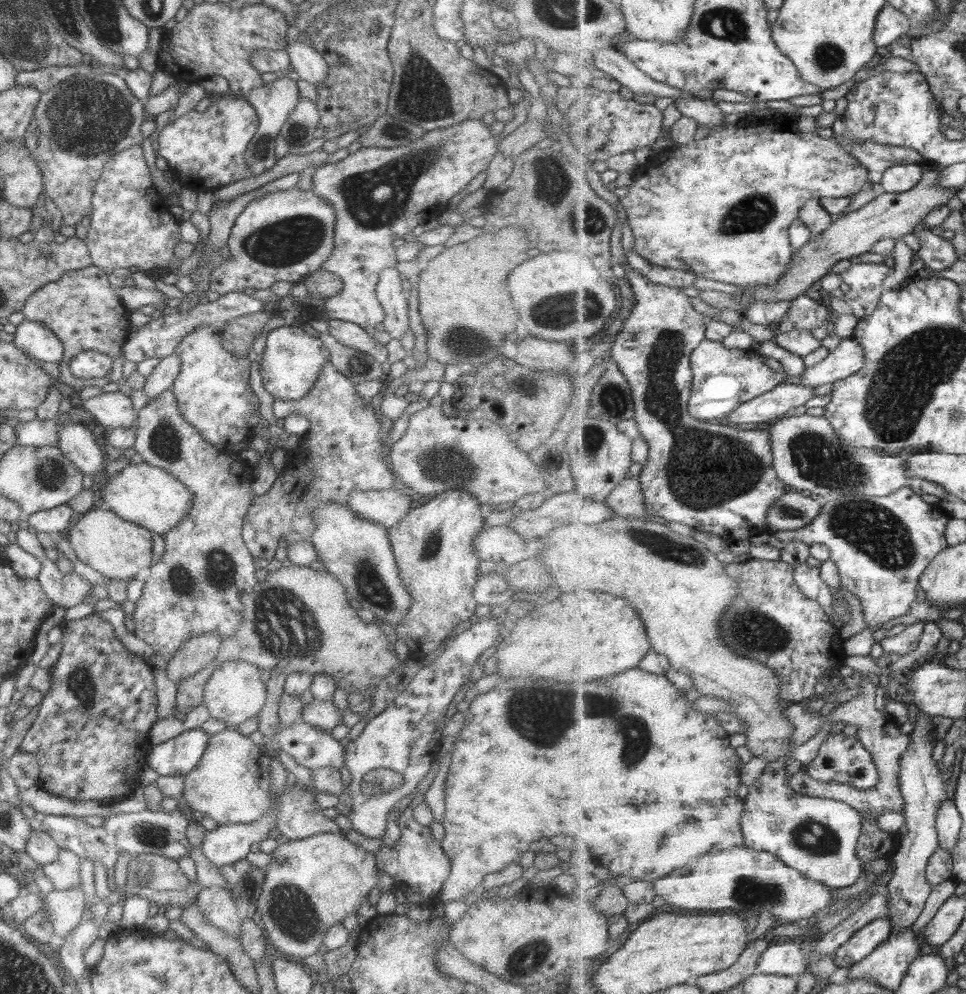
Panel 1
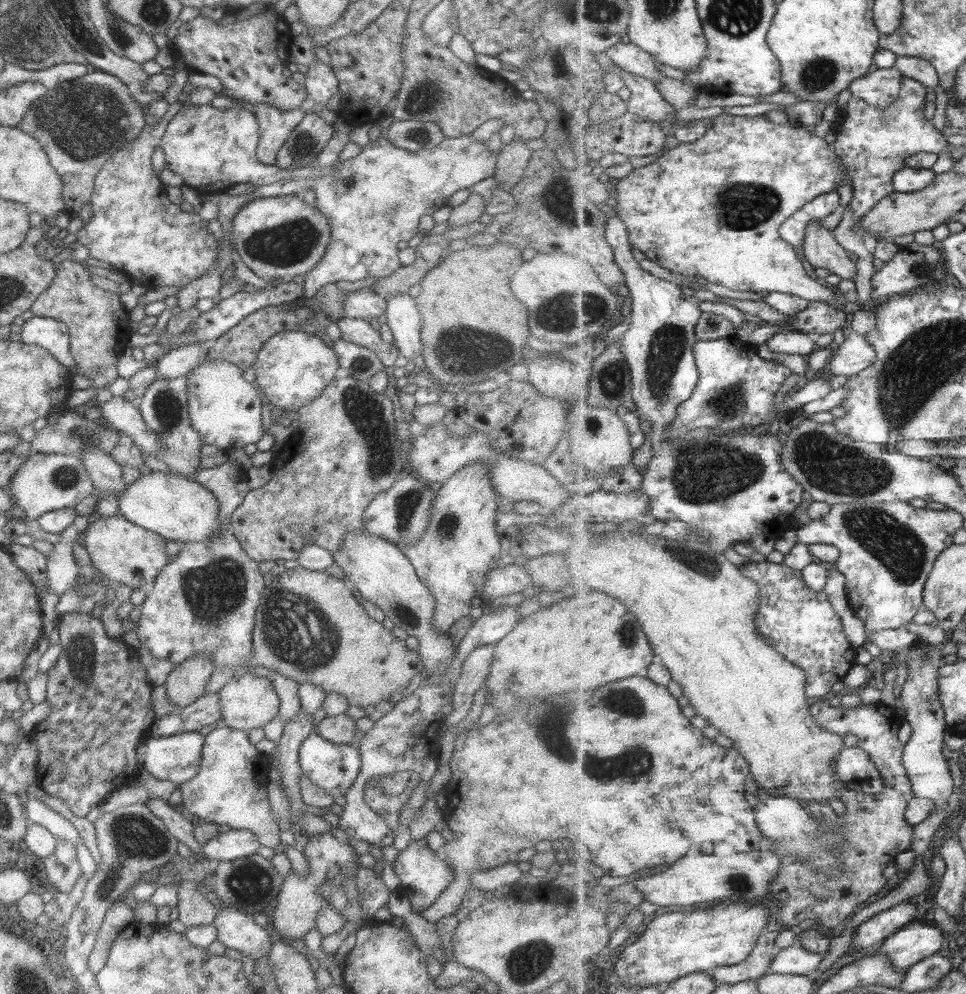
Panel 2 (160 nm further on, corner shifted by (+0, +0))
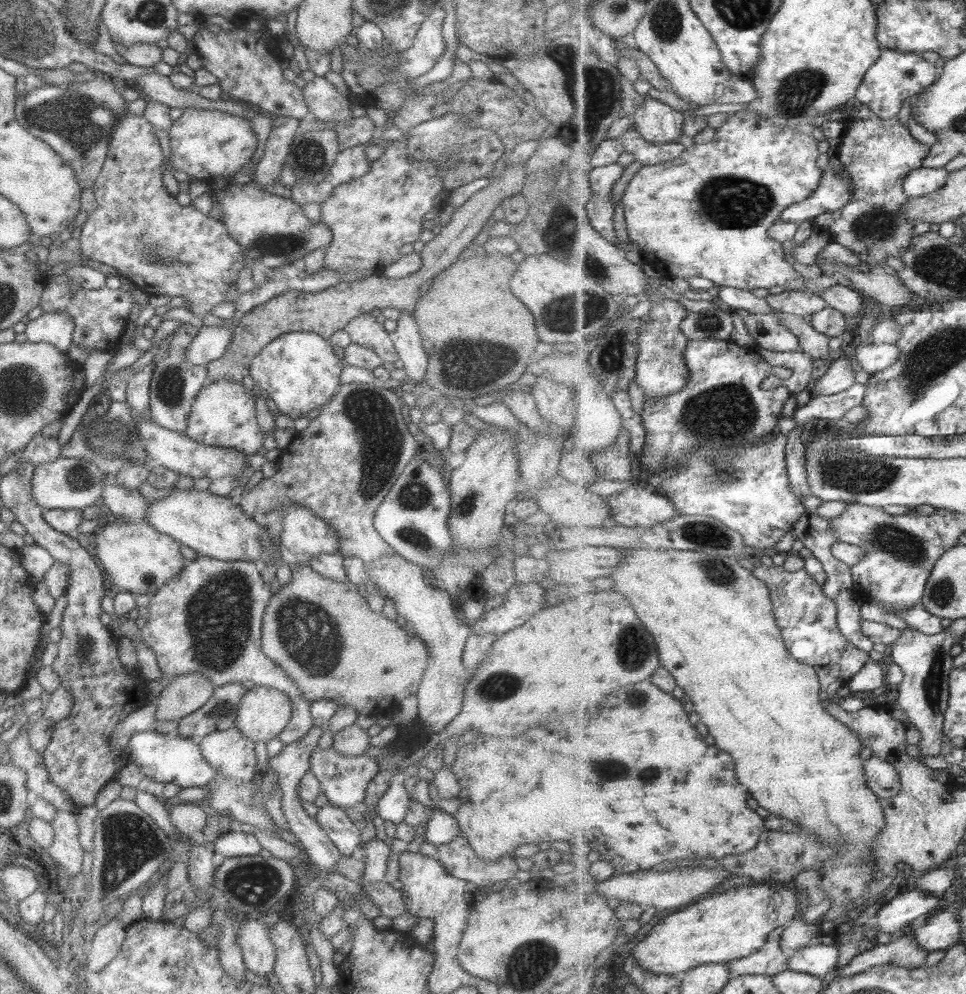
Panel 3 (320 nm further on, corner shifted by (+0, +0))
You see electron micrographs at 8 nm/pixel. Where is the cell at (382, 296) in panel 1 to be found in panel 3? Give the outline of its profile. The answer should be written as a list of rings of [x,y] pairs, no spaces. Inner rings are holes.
[[[400,310],[400,315],[395,320],[396,327],[388,333],[391,338],[394,352],[401,362],[401,368],[405,373],[405,380],[411,383],[419,383],[426,371],[427,354],[422,347],[422,340],[414,317]]]

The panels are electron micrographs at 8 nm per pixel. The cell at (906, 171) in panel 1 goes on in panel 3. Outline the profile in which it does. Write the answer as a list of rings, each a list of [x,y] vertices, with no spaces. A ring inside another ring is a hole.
[[[923,166],[912,170],[905,177],[904,191],[908,194],[908,198],[919,198],[941,190],[948,183],[949,173],[949,170],[945,170],[944,167],[927,168]]]

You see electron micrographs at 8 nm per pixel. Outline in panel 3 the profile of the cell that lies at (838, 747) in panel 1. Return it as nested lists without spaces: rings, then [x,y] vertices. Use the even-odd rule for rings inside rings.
[[[872,755],[868,760],[863,760],[863,768],[868,774],[868,785],[881,800],[893,798],[902,791],[900,774],[893,764]]]

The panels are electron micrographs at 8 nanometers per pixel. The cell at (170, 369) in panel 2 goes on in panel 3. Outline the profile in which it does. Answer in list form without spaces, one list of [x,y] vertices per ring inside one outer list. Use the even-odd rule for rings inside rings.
[[[204,326],[198,328],[195,338],[185,349],[183,360],[187,364],[207,365],[217,360],[229,347],[232,332],[230,327]]]

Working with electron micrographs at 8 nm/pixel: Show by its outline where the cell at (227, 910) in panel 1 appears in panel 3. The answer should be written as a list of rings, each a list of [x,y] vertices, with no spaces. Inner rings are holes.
[[[240,917],[236,936],[244,967],[253,975],[264,978],[272,972],[275,952],[266,925],[261,919]]]

